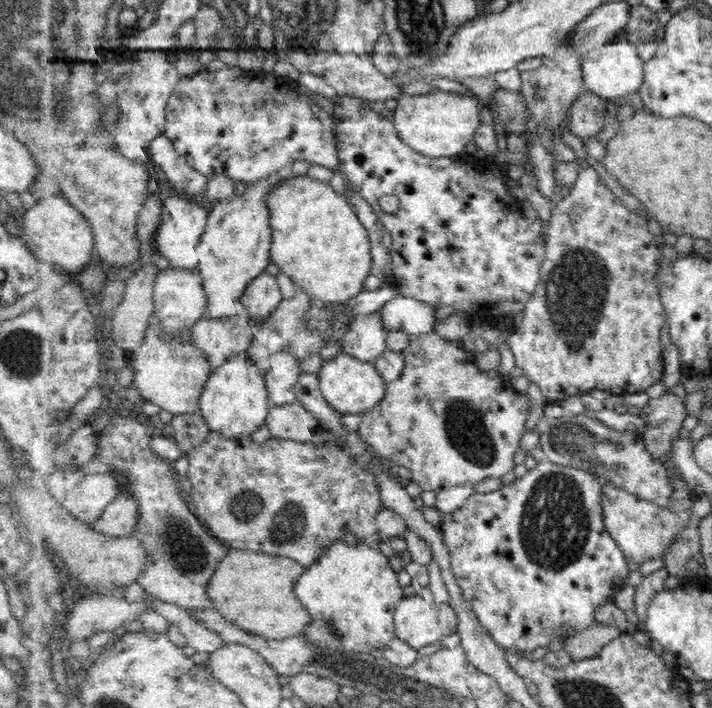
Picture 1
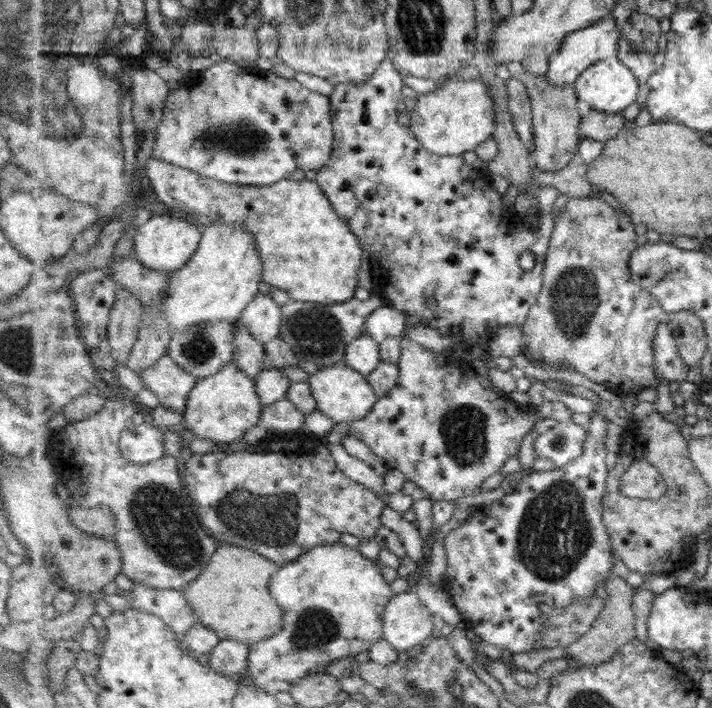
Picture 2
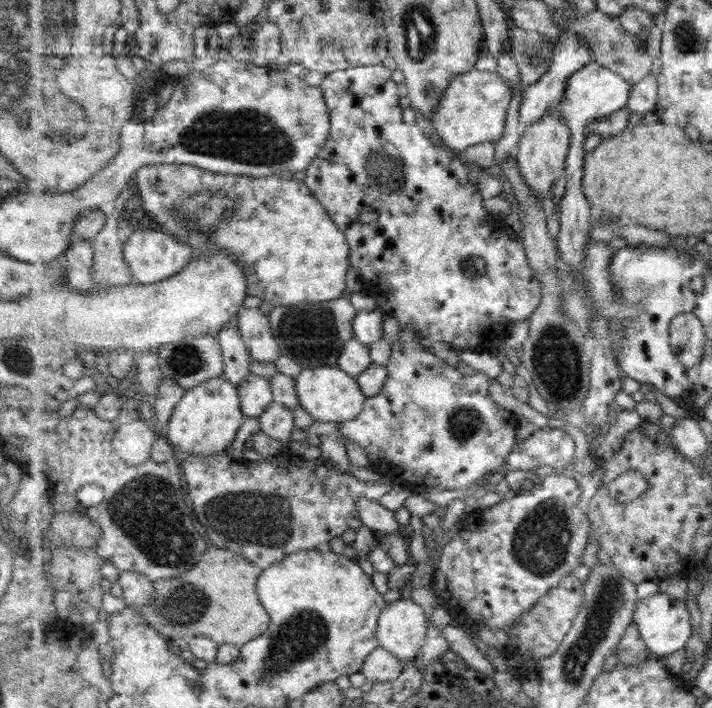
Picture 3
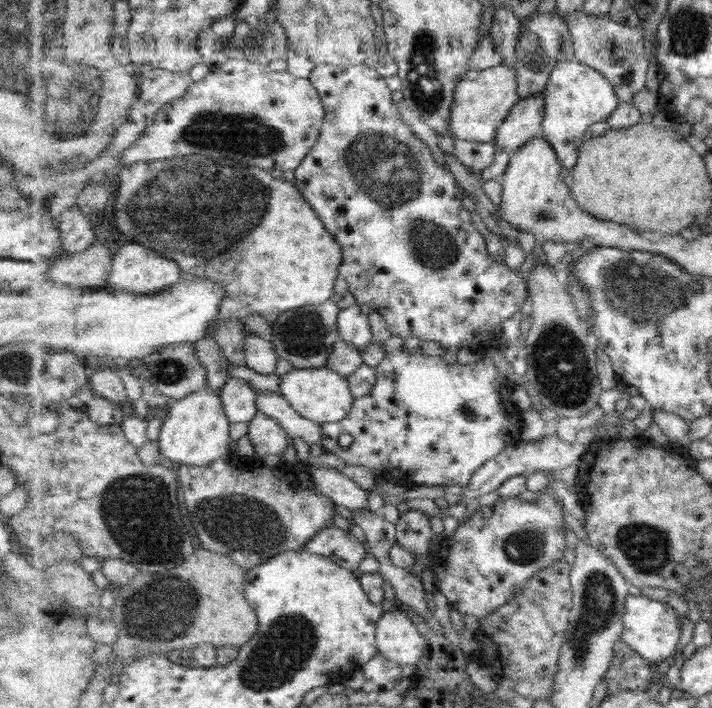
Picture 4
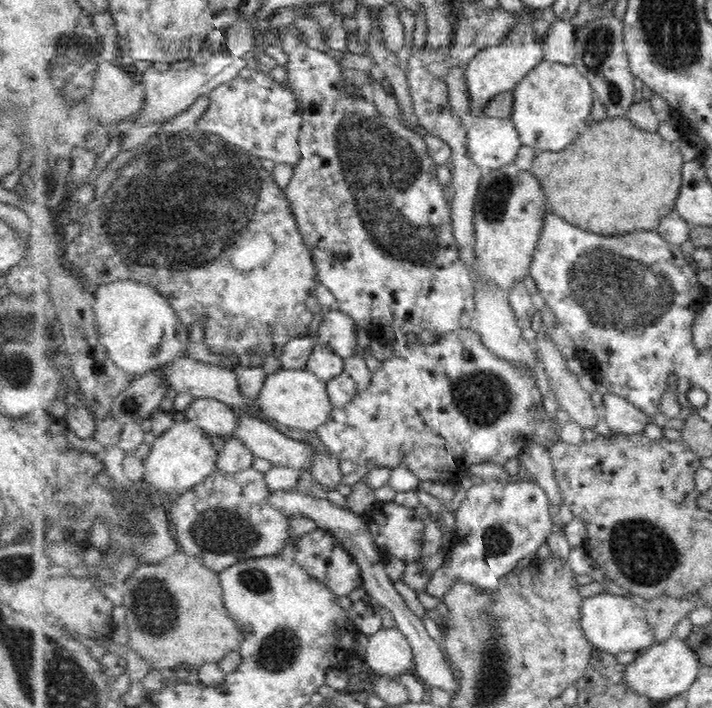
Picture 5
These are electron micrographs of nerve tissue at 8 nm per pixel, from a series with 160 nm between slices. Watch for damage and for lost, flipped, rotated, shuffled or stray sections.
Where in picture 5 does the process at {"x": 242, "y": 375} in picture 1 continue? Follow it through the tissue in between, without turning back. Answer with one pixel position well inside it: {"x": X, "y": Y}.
{"x": 180, "y": 460}

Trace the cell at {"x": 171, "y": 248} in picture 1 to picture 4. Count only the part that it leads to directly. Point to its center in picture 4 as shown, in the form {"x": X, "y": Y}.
{"x": 140, "y": 270}

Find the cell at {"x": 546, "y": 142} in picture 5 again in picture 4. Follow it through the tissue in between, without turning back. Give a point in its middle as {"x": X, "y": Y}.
{"x": 578, "y": 96}

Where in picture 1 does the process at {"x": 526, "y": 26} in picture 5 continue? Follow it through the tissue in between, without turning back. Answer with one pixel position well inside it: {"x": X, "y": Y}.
{"x": 441, "y": 125}

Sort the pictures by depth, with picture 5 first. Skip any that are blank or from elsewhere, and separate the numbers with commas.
5, 4, 3, 2, 1

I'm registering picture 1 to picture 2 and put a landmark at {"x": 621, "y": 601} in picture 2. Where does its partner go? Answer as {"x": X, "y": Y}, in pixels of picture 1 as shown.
{"x": 615, "y": 597}

